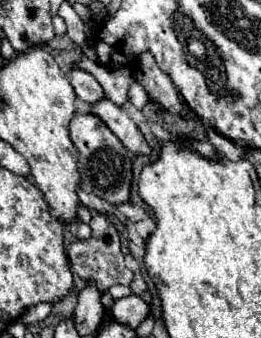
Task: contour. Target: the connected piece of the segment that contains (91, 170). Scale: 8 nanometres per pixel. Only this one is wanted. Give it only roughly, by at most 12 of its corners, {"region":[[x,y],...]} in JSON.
{"region":[[95,116],[69,124],[81,182],[129,200],[131,152]]}

